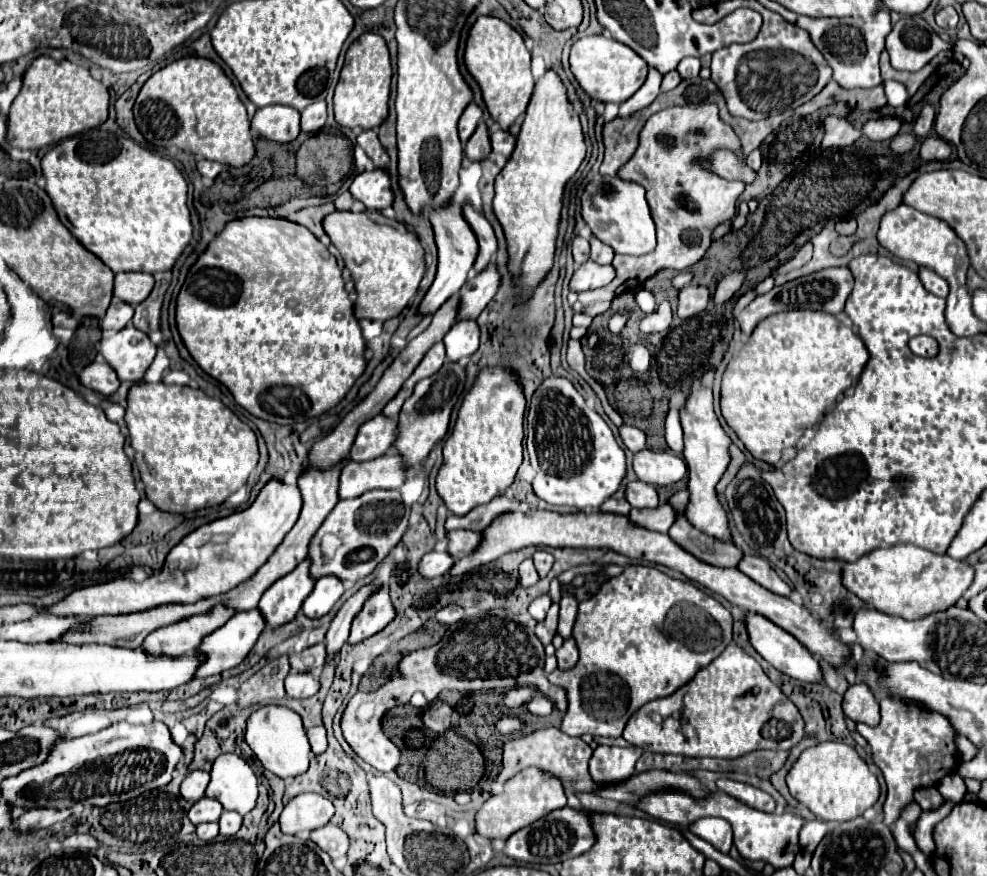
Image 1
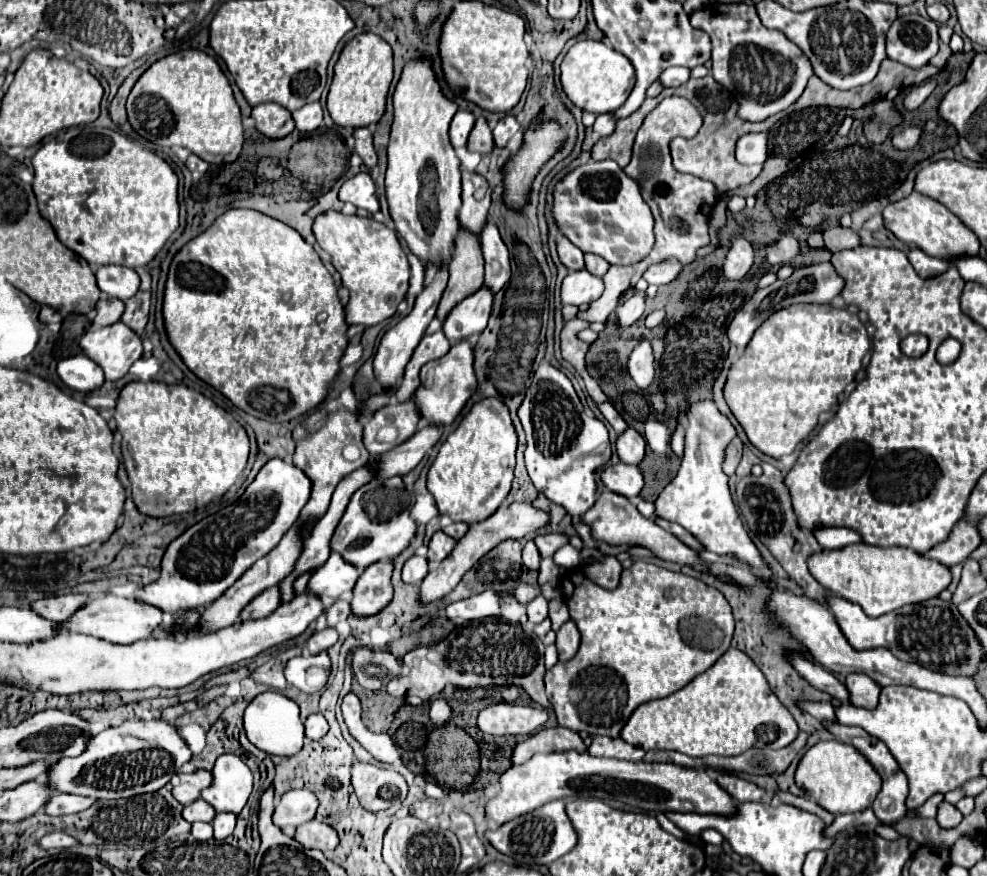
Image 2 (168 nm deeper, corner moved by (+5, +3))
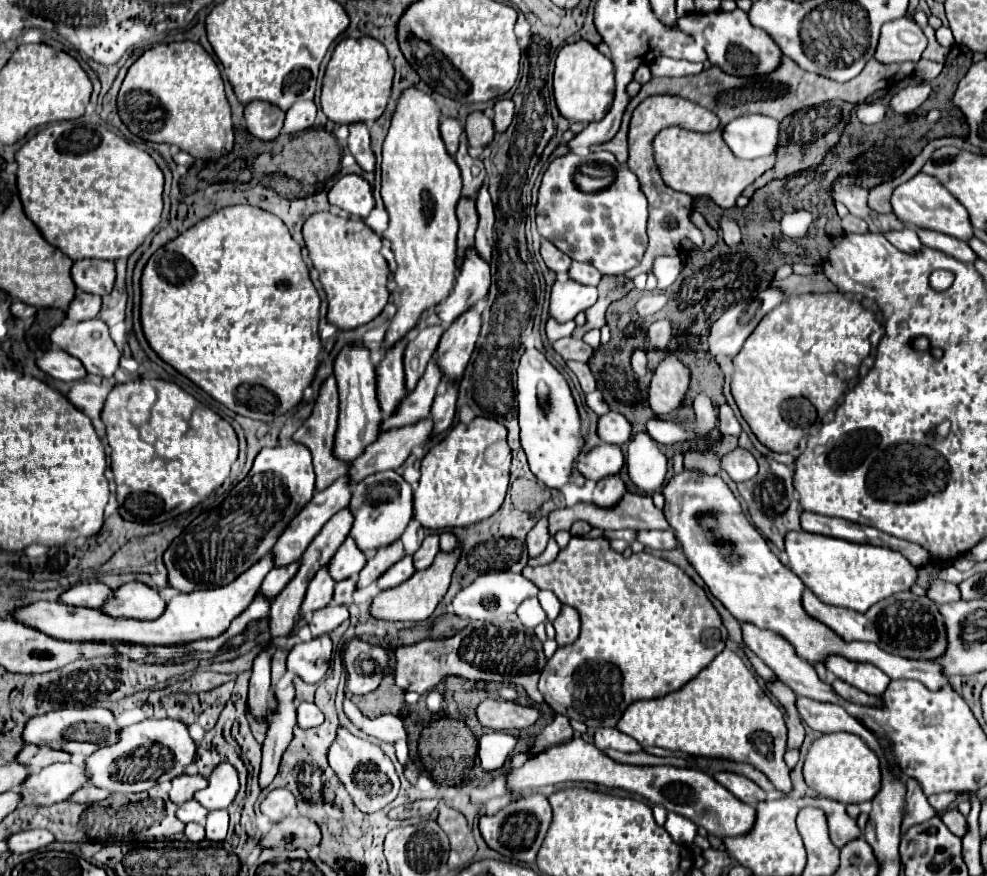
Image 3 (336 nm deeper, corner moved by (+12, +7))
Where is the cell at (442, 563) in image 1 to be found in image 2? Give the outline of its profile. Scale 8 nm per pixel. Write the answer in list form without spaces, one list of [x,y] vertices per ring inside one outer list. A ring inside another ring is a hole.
[[[411,556],[403,566],[403,582],[419,584],[427,576],[427,558]]]

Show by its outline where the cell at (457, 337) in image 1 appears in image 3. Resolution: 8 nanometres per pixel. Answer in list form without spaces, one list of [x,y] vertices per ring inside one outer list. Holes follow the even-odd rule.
[[[468,250],[450,296],[436,306],[442,326],[448,328],[460,314],[464,314],[464,310],[470,310],[484,300],[488,296],[490,282],[490,266],[476,254],[476,250]]]

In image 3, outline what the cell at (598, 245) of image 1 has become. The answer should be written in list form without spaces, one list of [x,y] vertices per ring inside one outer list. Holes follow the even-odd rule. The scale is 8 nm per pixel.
[[[572,262],[572,268],[570,268],[570,278],[574,278],[576,282],[582,282],[582,284],[592,284],[592,286],[598,286],[602,274],[594,268],[594,266],[588,266],[588,262]]]

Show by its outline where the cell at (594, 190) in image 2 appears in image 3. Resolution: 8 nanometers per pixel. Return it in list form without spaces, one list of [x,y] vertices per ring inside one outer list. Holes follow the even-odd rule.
[[[570,152],[550,162],[544,172],[538,204],[536,204],[536,224],[542,238],[550,240],[564,254],[578,262],[594,264],[602,274],[624,274],[626,270],[638,266],[642,254],[648,248],[646,236],[646,196],[640,190],[636,174],[628,170],[628,166],[620,164],[610,152]]]

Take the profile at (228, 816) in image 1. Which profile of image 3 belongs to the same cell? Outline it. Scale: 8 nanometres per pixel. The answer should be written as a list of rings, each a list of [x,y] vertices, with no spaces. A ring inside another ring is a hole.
[[[214,810],[208,812],[208,820],[206,820],[206,838],[220,842],[226,838],[226,830],[228,830],[228,812],[226,810]]]

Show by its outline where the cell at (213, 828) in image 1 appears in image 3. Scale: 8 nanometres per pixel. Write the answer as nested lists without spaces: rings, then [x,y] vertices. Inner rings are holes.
[[[186,824],[184,834],[190,842],[200,842],[200,840],[204,840],[204,826],[202,824]]]

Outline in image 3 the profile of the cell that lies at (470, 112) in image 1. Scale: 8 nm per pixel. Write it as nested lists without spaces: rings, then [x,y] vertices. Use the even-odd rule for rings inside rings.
[[[444,118],[442,124],[440,124],[440,134],[442,134],[442,140],[446,144],[446,150],[454,156],[456,150],[458,150],[458,140],[460,140],[460,134],[464,132],[464,126],[458,118]]]

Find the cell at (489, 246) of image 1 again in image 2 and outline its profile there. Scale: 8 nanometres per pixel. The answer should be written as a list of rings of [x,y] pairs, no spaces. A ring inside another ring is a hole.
[[[463,172],[463,206],[459,210],[461,228],[479,234],[483,222],[487,220],[487,210],[491,206],[491,186],[485,176],[477,172]]]

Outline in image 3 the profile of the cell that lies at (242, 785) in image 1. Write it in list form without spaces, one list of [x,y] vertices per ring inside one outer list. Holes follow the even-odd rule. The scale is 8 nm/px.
[[[222,762],[214,768],[214,772],[208,778],[208,788],[194,794],[194,798],[206,808],[206,810],[222,810],[228,808],[236,794],[238,794],[238,772],[232,764]]]

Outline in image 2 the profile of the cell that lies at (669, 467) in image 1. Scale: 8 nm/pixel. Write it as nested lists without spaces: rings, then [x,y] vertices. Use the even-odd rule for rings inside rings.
[[[635,428],[623,430],[623,434],[617,436],[617,454],[619,460],[625,464],[639,464],[645,454],[645,440]]]

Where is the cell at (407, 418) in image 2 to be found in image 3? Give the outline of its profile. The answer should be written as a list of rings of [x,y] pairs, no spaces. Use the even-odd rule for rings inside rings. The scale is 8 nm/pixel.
[[[428,362],[428,368],[420,378],[418,386],[408,394],[408,398],[404,398],[404,402],[400,402],[400,410],[396,410],[392,418],[386,418],[382,422],[380,432],[388,432],[390,428],[400,428],[400,426],[412,426],[420,422],[420,418],[428,418],[440,380],[442,376],[438,366],[434,362]]]

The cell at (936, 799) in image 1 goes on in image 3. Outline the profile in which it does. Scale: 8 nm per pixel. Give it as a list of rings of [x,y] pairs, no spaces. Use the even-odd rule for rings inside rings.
[[[956,808],[946,810],[940,818],[946,822],[946,826],[948,826],[948,830],[952,830],[952,834],[964,836],[964,832],[966,832],[966,818]]]

